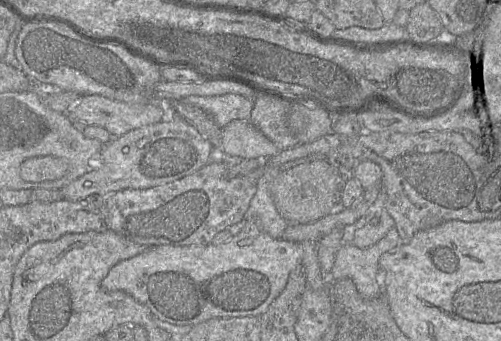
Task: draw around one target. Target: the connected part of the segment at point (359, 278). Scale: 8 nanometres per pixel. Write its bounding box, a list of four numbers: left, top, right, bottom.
[328,228,401,299]

